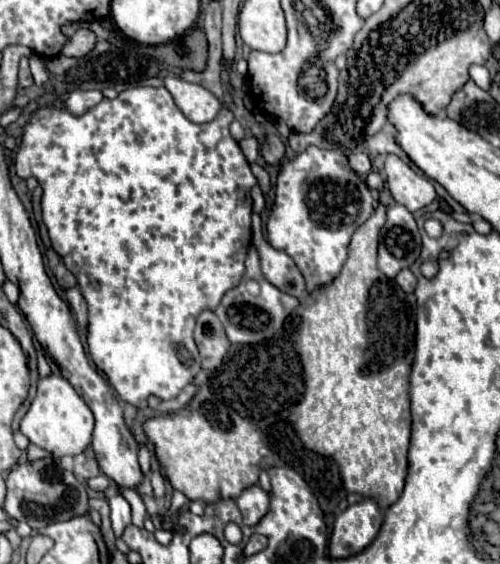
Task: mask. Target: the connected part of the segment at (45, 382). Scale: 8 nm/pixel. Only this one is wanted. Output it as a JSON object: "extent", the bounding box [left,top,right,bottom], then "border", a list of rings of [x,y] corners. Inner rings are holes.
{"extent":[20,373,94,457],"border":[[[56,373],[38,379],[36,397],[20,423],[20,431],[38,447],[50,451],[54,457],[62,455],[78,455],[86,449],[92,437],[94,417],[84,399],[74,391],[74,387]]]}

